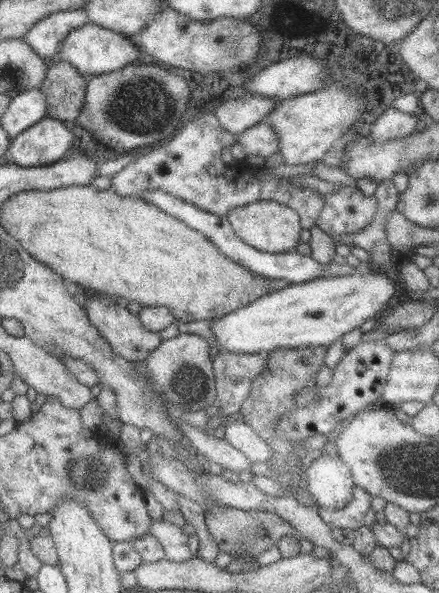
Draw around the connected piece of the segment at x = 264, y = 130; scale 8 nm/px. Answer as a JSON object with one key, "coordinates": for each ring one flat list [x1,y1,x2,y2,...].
{"coordinates":[[265,120,259,121,255,126,245,129,232,139,235,145,236,157,243,160,248,155,260,155,267,158,279,151,277,133]]}

